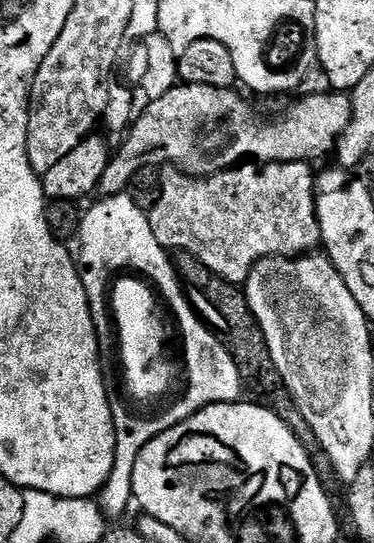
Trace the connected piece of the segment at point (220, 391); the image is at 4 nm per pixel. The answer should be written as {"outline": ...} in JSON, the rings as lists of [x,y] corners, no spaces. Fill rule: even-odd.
{"outline":[[[182,290],[178,293],[178,302],[174,302],[174,298],[170,298],[170,294],[161,294],[160,296],[167,309],[171,313],[178,314],[180,318],[183,332],[182,350],[186,366],[186,392],[167,412],[158,415],[156,418],[136,418],[128,414],[129,409],[124,404],[112,406],[114,423],[117,428],[116,461],[111,476],[100,491],[102,511],[112,520],[120,517],[126,508],[132,504],[134,490],[132,476],[135,472],[136,460],[139,453],[151,440],[158,435],[162,435],[169,428],[174,428],[205,407],[214,403],[237,402],[243,397],[244,383],[239,374],[239,369],[236,368],[235,361],[232,360],[231,354],[227,352],[227,346],[214,331],[201,324],[198,316],[193,313],[193,307],[186,297],[185,291]]]}

